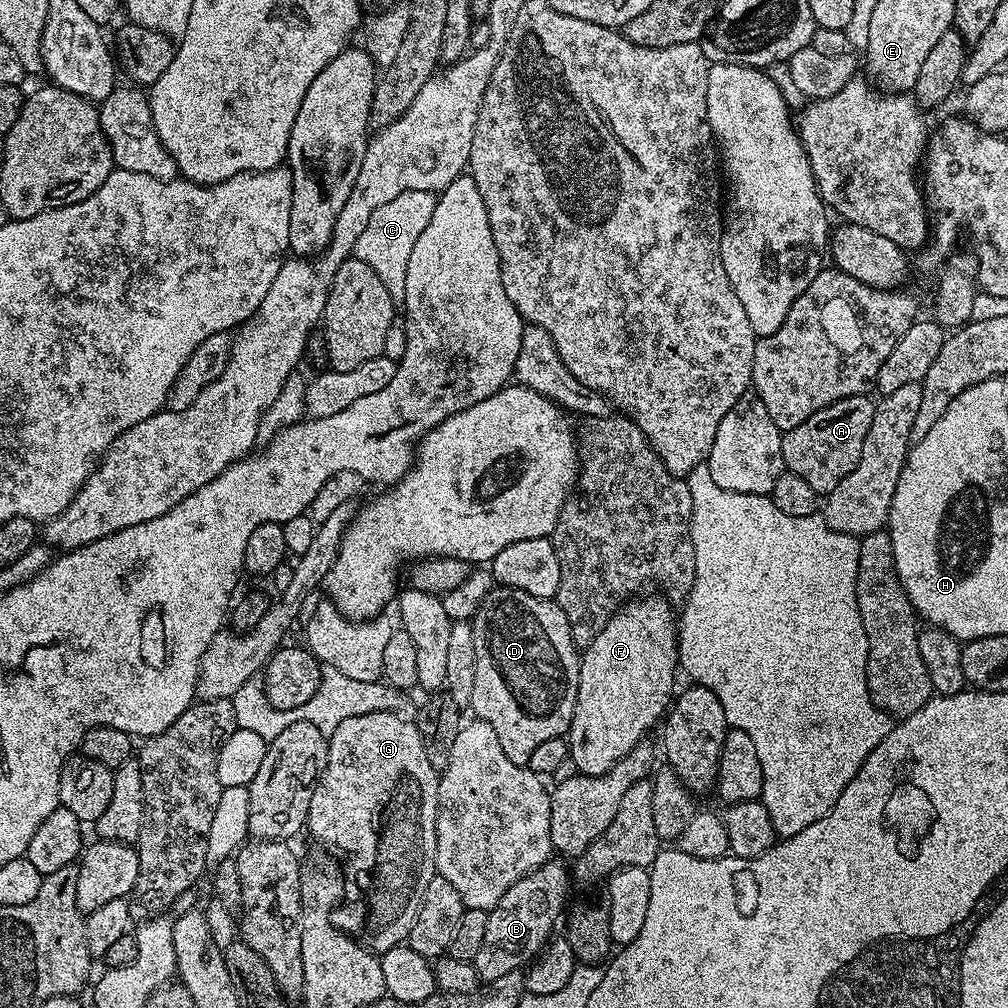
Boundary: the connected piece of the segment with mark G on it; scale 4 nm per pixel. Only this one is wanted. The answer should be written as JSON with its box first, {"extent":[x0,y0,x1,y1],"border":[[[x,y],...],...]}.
{"extent":[306,712,439,954],"border":[[[368,712],[339,723],[338,728],[328,736],[326,766],[320,773],[320,779],[316,781],[316,789],[310,798],[306,832],[307,835],[312,835],[314,839],[321,840],[322,843],[329,844],[332,848],[341,848],[342,851],[349,852],[348,860],[352,863],[353,870],[356,871],[356,884],[360,887],[361,894],[364,895],[364,905],[360,908],[360,916],[337,915],[334,923],[337,928],[358,938],[363,947],[371,948],[377,954],[390,950],[395,944],[403,944],[407,941],[418,910],[422,906],[422,898],[430,882],[438,874],[436,871],[436,807],[438,806],[439,785],[438,770],[430,766],[430,758],[426,758],[426,746],[422,742],[422,734],[418,734],[415,723],[407,715],[401,715],[398,712]]]}

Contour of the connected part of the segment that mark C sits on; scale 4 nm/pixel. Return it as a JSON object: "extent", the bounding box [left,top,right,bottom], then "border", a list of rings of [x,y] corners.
{"extent":[355,190,437,302],"border":[[[410,190],[406,194],[398,194],[394,202],[386,202],[386,206],[378,206],[366,222],[366,230],[358,237],[355,259],[366,262],[378,278],[382,278],[382,286],[390,294],[393,302],[403,301],[406,294],[406,265],[410,262],[410,253],[414,250],[422,230],[430,223],[430,214],[434,214],[437,193]]]}

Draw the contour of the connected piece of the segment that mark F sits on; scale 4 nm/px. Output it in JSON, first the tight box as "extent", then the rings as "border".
{"extent":[568,595,678,776],"border":[[[641,595],[639,598],[633,598],[619,608],[610,618],[610,622],[606,622],[606,626],[602,626],[602,630],[589,642],[583,649],[580,657],[580,673],[578,674],[578,698],[574,706],[574,718],[568,727],[568,755],[575,766],[577,773],[582,776],[601,776],[606,774],[613,768],[622,758],[626,758],[626,754],[630,754],[630,750],[634,750],[645,739],[644,736],[652,727],[659,725],[663,721],[673,699],[674,691],[672,687],[676,684],[676,672],[678,676],[678,616],[674,611],[673,605],[669,603],[663,595],[656,596]]]}

